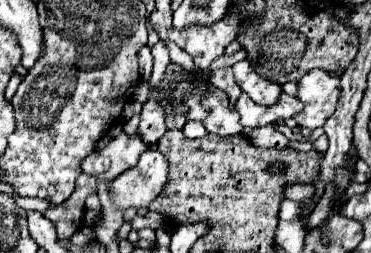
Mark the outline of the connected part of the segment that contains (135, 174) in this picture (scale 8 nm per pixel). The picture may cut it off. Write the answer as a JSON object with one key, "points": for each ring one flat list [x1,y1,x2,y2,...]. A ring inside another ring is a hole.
{"points":[[148,148,140,156,140,162,136,168,120,174,112,182,114,192,114,204,120,210,126,210,130,206,148,206,164,188,168,180,168,162,162,152,156,148]]}

